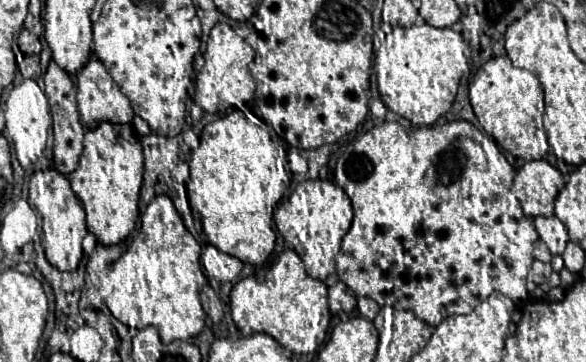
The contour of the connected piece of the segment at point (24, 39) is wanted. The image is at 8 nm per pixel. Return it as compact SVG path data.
M21 29L19 37L17 37L17 43L19 43L19 49L25 53L25 55L37 55L41 51L41 43L39 39L27 31L27 29Z

